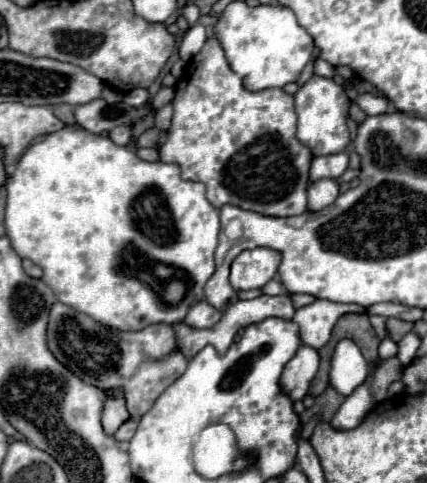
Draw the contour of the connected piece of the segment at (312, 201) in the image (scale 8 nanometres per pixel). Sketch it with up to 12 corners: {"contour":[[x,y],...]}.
{"contour":[[321,179],[307,189],[307,209],[321,211],[339,195],[333,179]]}

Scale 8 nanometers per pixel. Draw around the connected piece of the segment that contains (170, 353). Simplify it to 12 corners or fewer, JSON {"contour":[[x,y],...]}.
{"contour":[[69,305],[47,347],[131,419],[185,371],[173,327],[109,329]]}

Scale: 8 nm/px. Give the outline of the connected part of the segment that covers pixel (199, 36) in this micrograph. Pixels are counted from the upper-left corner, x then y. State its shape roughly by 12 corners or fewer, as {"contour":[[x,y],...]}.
{"contour":[[193,25],[179,47],[179,57],[189,61],[207,41],[203,25]]}

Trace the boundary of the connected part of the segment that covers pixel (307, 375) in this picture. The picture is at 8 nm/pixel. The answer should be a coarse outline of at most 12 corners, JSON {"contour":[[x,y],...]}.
{"contour":[[301,345],[281,373],[281,391],[299,401],[319,367],[319,353]]}

